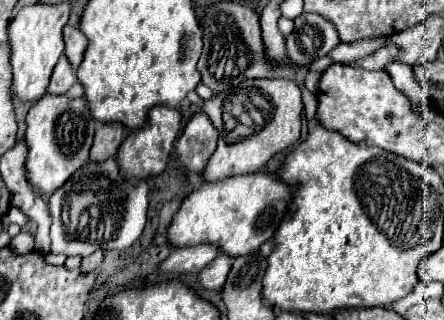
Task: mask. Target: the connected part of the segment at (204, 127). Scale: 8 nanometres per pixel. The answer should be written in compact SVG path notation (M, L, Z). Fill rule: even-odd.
M195 113L177 141L181 165L189 171L201 173L217 147L217 137L219 131L213 127L211 119L205 113Z

